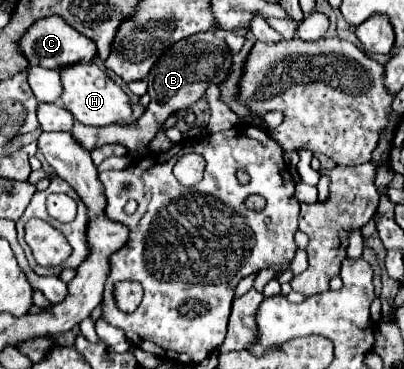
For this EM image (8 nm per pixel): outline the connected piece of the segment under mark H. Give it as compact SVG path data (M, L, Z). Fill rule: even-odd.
M77 63L69 65L61 71L61 83L63 83L63 93L61 93L61 105L71 111L71 115L83 123L83 125L111 125L111 123L123 123L131 115L129 99L123 93L119 85L115 85L109 75L101 71L99 65L95 63Z

